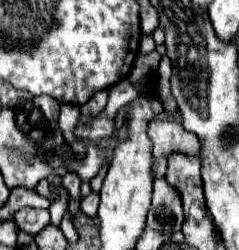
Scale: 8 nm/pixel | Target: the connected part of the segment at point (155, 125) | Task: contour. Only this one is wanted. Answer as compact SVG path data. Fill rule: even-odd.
M152 120L148 124L148 136L154 144L154 160L172 152L184 152L192 156L200 154L200 142L196 134L186 132L180 122Z

